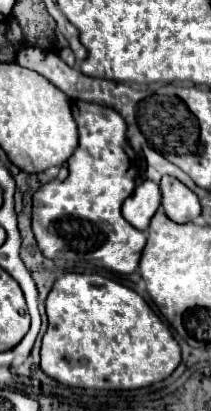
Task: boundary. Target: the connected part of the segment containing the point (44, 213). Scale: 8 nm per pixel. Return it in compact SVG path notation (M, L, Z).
M72 99L72 115L78 123L78 147L68 159L66 181L42 185L32 201L32 231L38 249L46 259L86 261L96 267L130 275L138 269L146 235L134 229L120 213L126 197L132 195L135 165L140 157L126 139L126 121L110 107Z

